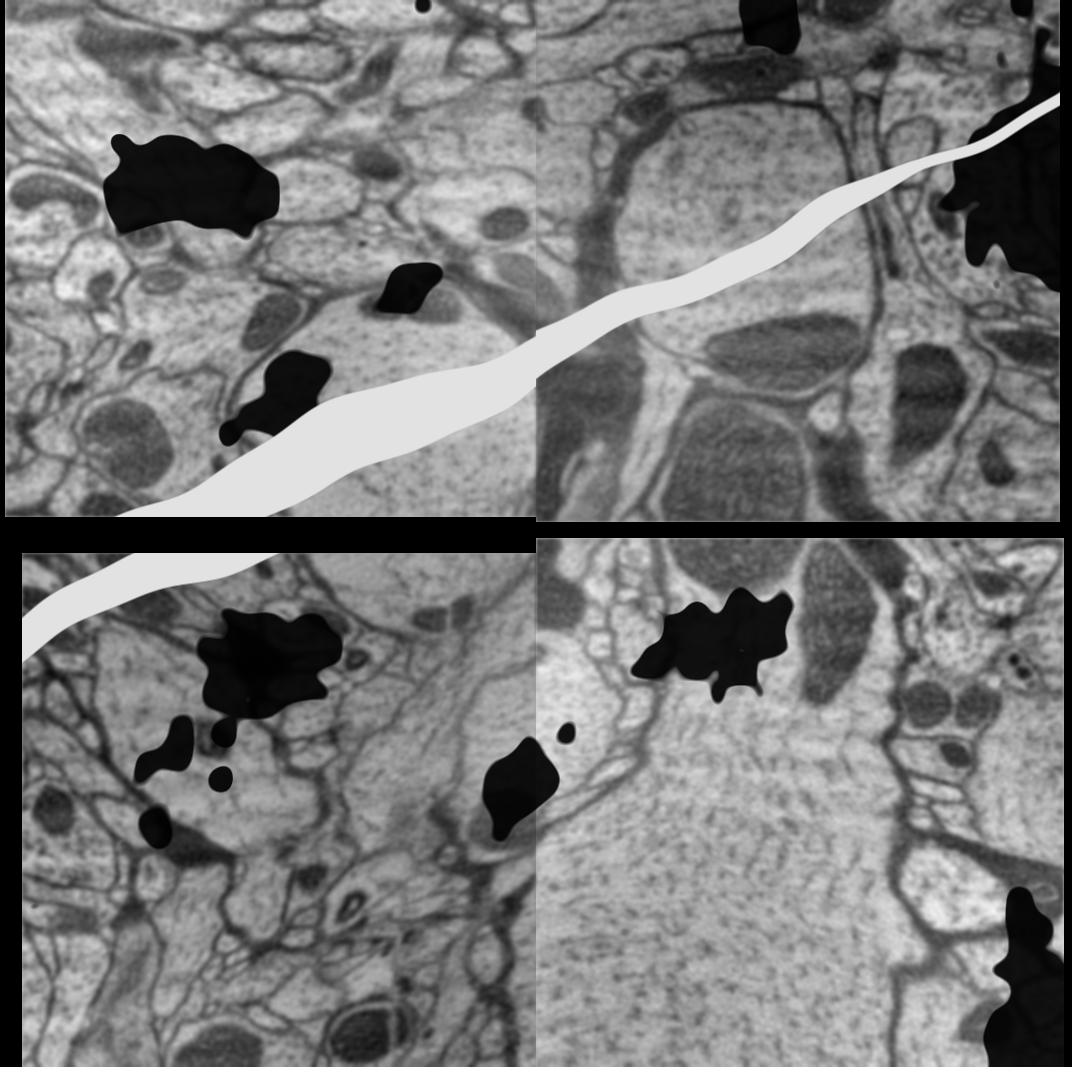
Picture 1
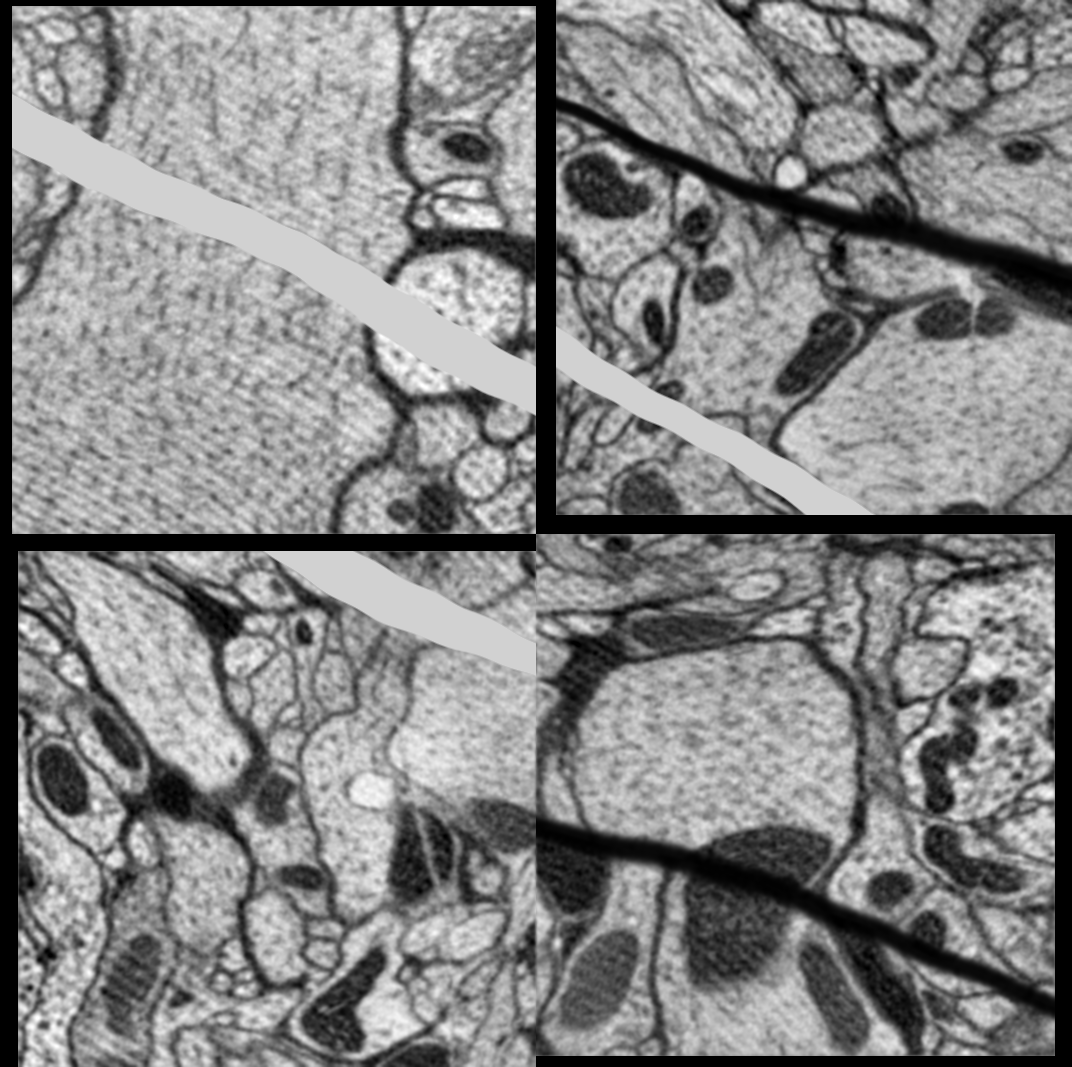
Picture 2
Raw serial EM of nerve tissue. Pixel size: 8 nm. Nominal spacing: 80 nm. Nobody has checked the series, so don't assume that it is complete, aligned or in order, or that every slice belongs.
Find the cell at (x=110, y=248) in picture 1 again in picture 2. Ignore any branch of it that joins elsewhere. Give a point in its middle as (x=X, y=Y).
(x=643, y=303)

